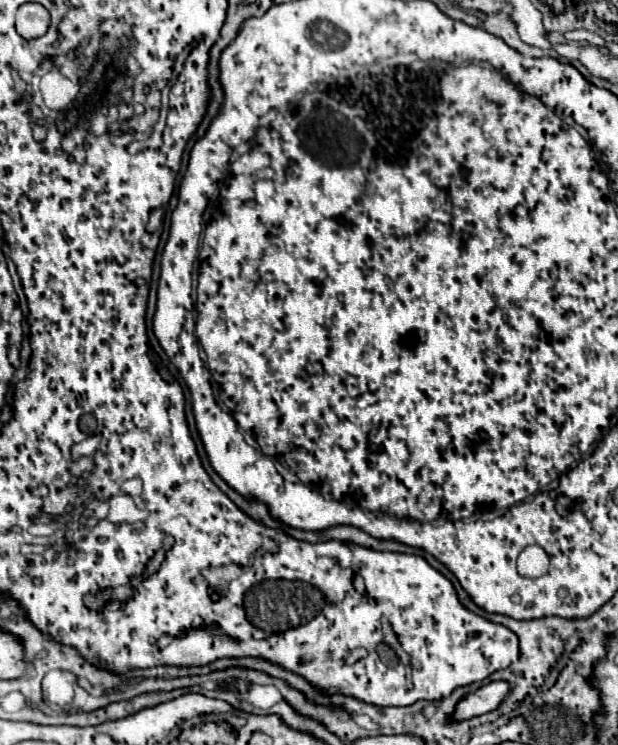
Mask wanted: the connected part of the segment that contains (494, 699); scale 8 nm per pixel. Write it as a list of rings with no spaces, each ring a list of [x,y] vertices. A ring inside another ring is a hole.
[[[489,682],[487,686],[481,686],[479,690],[475,690],[471,694],[465,694],[457,702],[457,706],[451,714],[451,720],[461,722],[461,720],[481,716],[489,710],[495,710],[503,702],[505,694],[509,694],[509,684],[507,682]]]

